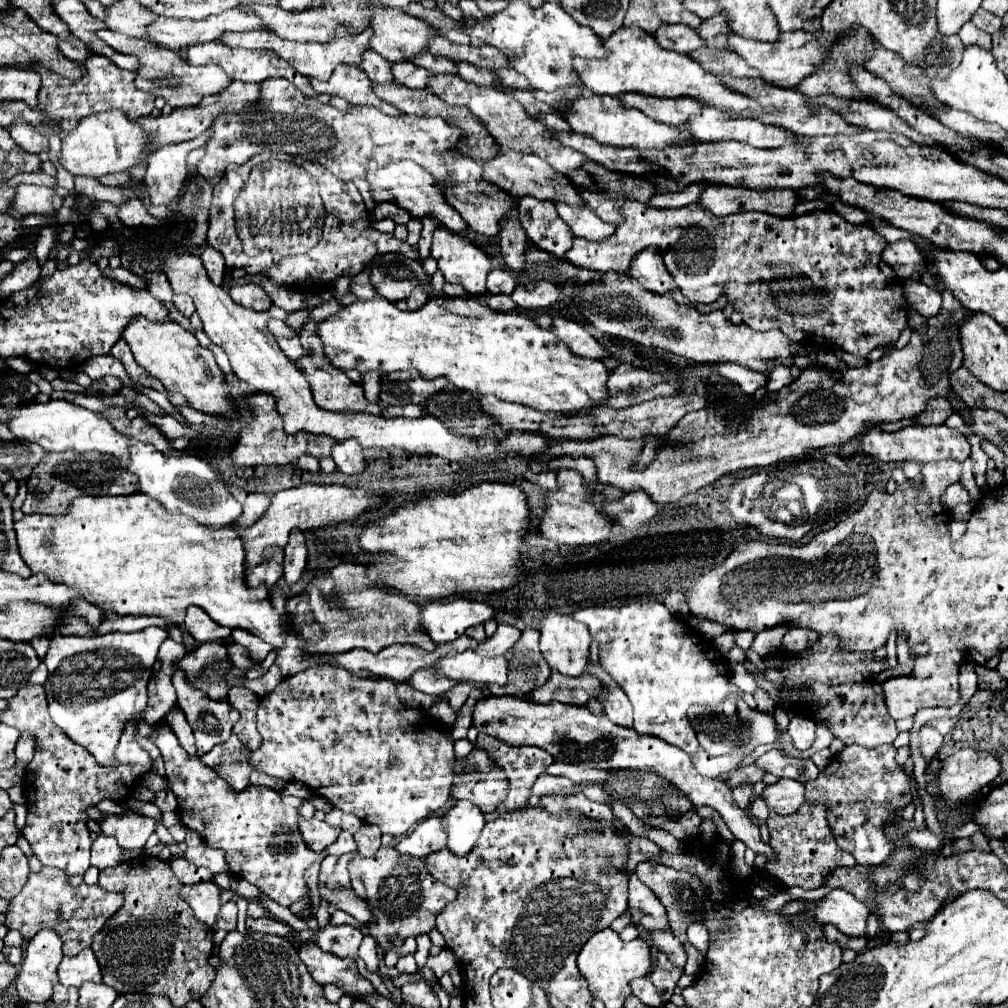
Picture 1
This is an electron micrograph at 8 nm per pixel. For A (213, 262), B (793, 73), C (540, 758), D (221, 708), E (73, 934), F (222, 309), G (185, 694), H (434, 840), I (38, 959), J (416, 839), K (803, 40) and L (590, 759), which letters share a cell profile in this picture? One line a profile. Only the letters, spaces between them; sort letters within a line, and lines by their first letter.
A
B K
C
D G
E
F
H J
I
L

